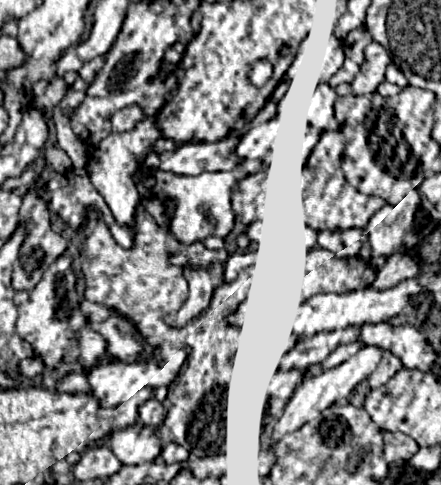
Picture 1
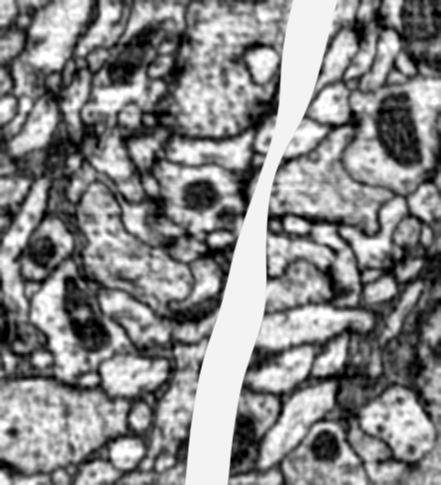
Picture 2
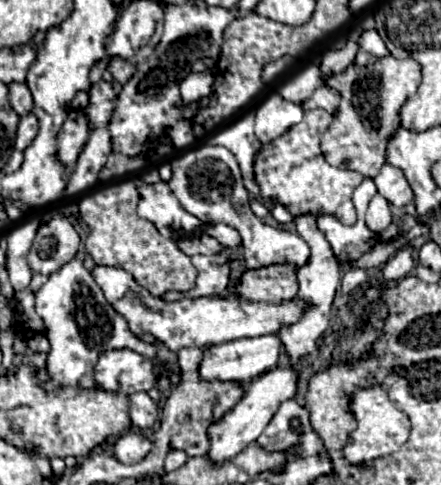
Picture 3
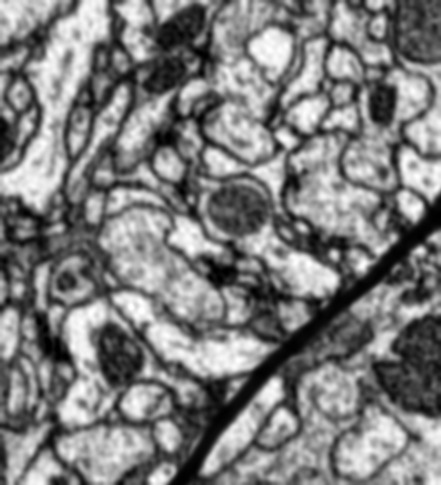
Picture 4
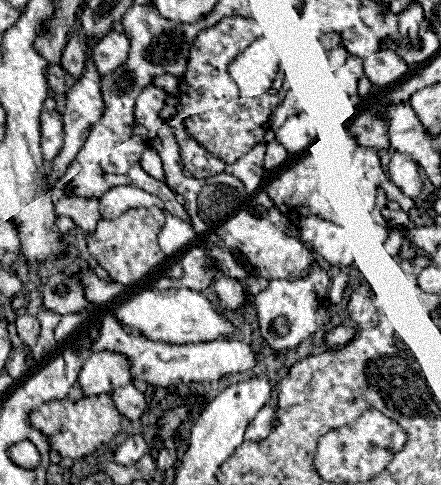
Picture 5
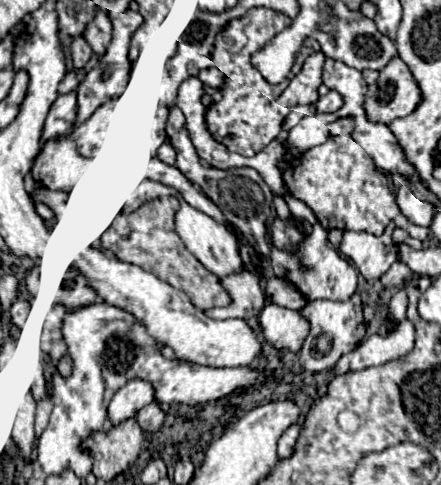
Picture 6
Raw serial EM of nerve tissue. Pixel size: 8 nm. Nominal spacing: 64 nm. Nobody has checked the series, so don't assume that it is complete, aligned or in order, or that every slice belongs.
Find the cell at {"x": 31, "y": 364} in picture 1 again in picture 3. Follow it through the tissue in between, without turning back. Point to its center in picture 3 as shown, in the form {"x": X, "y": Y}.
{"x": 39, "y": 344}

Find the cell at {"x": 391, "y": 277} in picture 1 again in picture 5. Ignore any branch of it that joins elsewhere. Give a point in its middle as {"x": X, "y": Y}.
{"x": 338, "y": 286}

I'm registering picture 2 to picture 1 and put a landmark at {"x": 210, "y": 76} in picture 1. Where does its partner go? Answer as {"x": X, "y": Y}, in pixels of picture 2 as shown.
{"x": 214, "y": 70}

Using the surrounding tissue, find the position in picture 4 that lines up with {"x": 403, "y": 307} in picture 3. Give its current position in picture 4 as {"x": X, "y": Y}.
{"x": 404, "y": 313}

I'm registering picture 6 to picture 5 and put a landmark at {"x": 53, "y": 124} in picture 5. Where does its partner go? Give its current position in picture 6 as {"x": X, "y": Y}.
{"x": 65, "y": 105}

